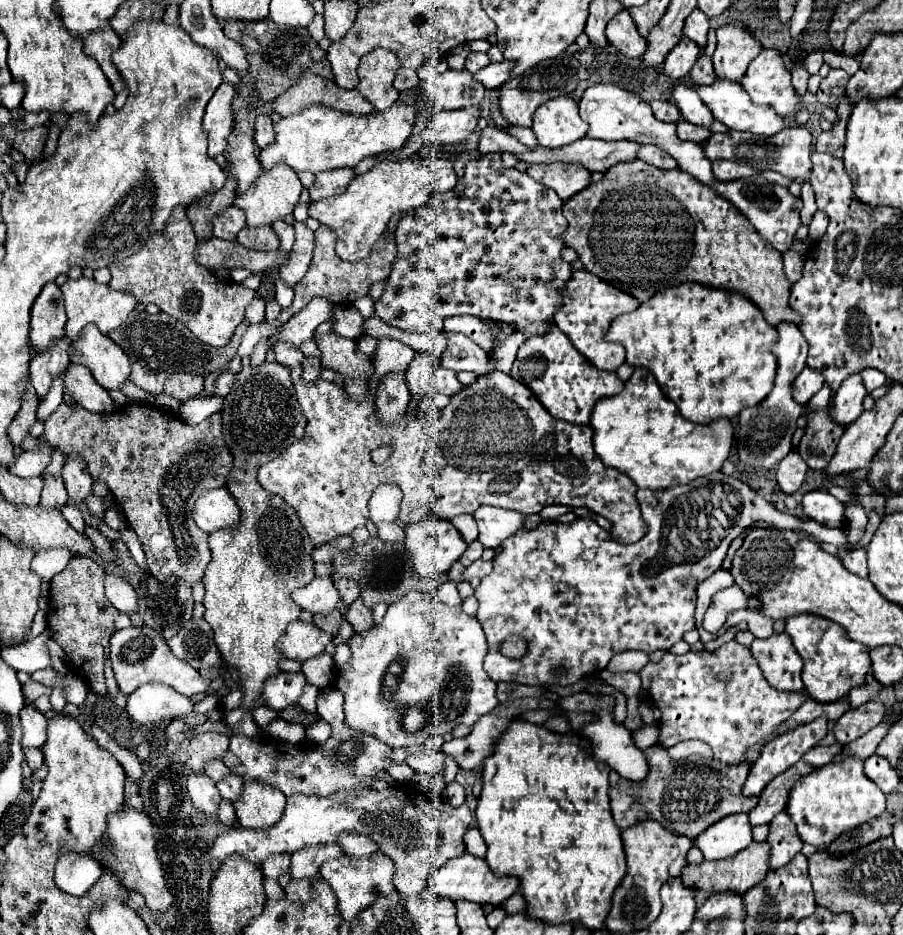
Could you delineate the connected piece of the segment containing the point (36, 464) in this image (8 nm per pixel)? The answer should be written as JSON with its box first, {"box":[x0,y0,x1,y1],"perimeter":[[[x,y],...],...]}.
{"box":[8,436,52,478],"perimeter":[[[42,436],[38,438],[42,444],[38,446],[38,450],[34,452],[22,452],[16,462],[8,468],[14,476],[20,478],[32,478],[32,476],[42,476],[42,472],[48,468],[50,464],[50,456],[52,456],[52,446],[48,444],[48,440],[44,440]]]}

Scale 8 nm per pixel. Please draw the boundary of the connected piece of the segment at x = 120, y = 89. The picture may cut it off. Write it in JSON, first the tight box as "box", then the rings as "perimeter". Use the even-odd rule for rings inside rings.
{"box":[84,26,128,110],"perimeter":[[[110,26],[100,28],[100,32],[92,32],[92,36],[84,36],[84,52],[98,60],[100,68],[104,70],[106,78],[110,80],[110,84],[116,92],[116,98],[112,102],[116,110],[120,110],[124,106],[126,98],[128,98],[128,90],[124,86],[124,80],[122,80],[120,72],[116,70],[116,66],[110,60],[112,50],[118,48],[118,46],[120,46],[120,36]]]}

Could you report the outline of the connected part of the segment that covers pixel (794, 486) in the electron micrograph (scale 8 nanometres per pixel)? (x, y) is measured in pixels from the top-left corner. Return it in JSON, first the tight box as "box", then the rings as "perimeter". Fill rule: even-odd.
{"box":[776,450,808,494],"perimeter":[[[792,450],[776,468],[778,486],[782,488],[782,492],[792,494],[802,486],[806,472],[808,472],[808,464],[804,464],[804,458],[800,456],[798,450]]]}

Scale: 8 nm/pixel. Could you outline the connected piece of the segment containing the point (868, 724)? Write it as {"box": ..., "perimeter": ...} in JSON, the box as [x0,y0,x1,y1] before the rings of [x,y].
{"box":[834,700,886,744],"perimeter":[[[870,700],[862,704],[860,708],[852,708],[840,716],[840,720],[834,722],[834,738],[840,744],[850,744],[852,740],[864,736],[870,728],[882,722],[886,716],[886,708],[878,700]]]}

